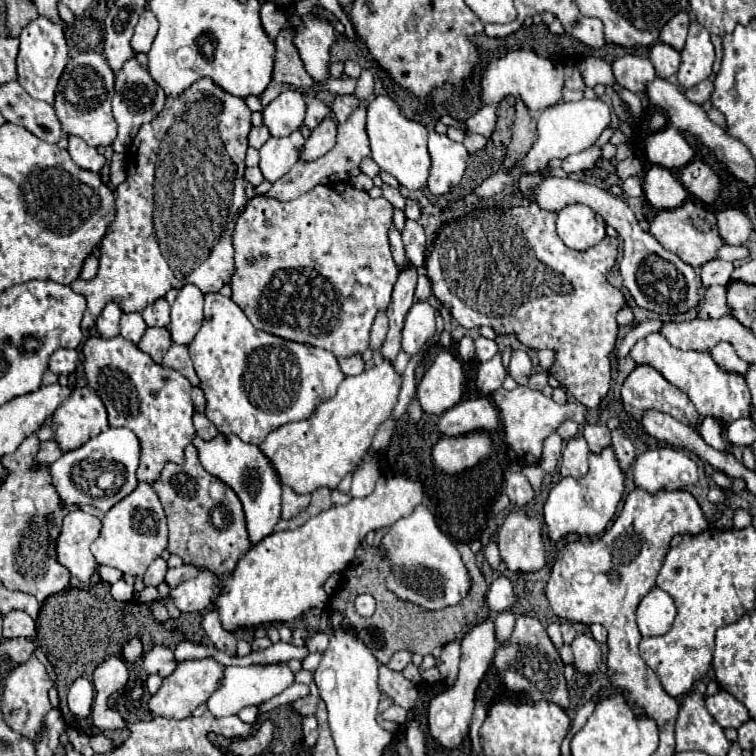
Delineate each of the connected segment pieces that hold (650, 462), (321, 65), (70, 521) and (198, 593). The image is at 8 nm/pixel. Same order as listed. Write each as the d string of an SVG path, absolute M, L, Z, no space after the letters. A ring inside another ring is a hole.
M653 448L643 452L633 466L635 486L657 494L659 490L681 490L697 482L697 464L681 448Z
M309 12L303 18L303 24L293 28L295 30L295 46L299 46L299 54L303 58L303 64L307 66L307 72L315 82L321 82L329 78L327 72L327 62L329 62L329 52L331 46L337 40L337 32L331 22L317 20Z
M71 510L61 524L59 538L55 542L57 562L63 564L71 578L79 582L89 582L97 570L97 562L89 550L91 542L99 536L101 520L83 512Z
M203 570L197 578L185 580L169 592L171 602L181 612L201 612L215 600L215 574Z

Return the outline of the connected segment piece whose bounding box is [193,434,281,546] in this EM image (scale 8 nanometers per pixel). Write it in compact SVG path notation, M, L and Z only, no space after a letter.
M219 434L211 442L203 442L199 436L195 436L193 446L199 450L199 460L203 468L209 474L223 480L227 486L231 486L239 496L245 510L251 546L267 538L273 532L275 524L279 522L279 502L281 502L279 478L275 478L275 470L271 470L271 462L267 462L267 456L257 446L245 444L235 434Z

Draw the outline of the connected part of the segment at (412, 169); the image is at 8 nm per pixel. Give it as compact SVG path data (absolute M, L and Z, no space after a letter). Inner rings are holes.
M375 96L367 112L367 134L371 140L371 158L383 172L397 178L407 190L419 190L427 186L431 158L427 152L427 128L423 124L407 120L389 96Z

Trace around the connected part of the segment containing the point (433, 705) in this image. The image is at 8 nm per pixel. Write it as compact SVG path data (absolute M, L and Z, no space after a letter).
M485 620L483 624L477 624L475 628L471 628L463 640L461 640L461 666L459 666L459 676L453 682L451 688L443 690L441 694L437 694L431 702L429 702L429 730L431 736L443 746L443 748L459 748L463 744L463 738L467 736L469 724L471 724L471 716L473 716L473 700L475 700L475 690L483 678L483 674L487 672L493 654L495 654L495 630L493 630L493 622Z

